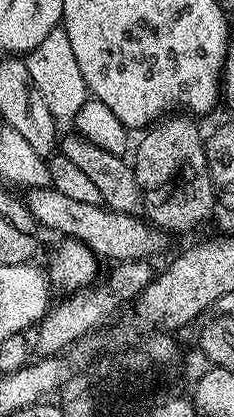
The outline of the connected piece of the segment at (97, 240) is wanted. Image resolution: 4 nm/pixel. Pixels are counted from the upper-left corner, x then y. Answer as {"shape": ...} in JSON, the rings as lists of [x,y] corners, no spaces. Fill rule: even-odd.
{"shape":[[[51,185],[31,189],[27,194],[30,195],[25,195],[26,207],[30,209],[30,214],[39,227],[59,230],[62,236],[83,242],[101,259],[111,258],[111,263],[150,260],[153,254],[160,253],[166,246],[167,231],[159,230],[141,217],[122,214],[118,210],[107,210],[103,205],[79,204],[77,200],[56,192]]]}

